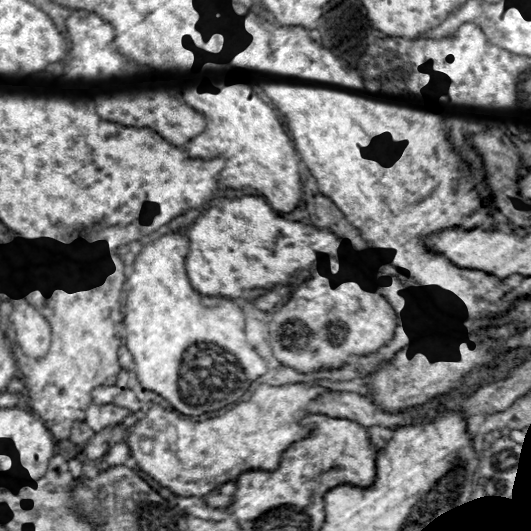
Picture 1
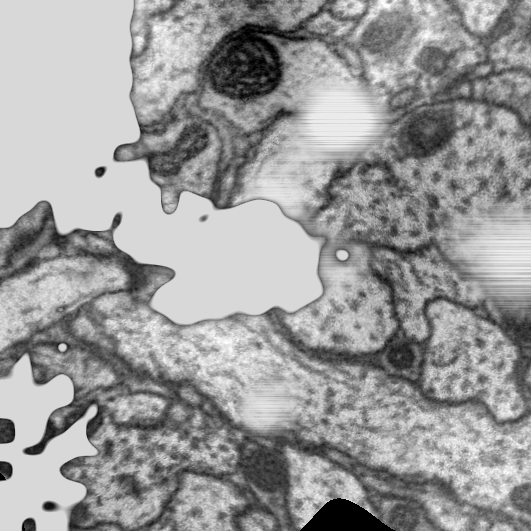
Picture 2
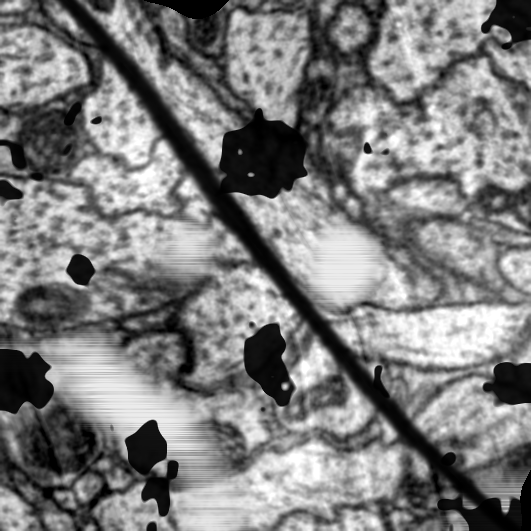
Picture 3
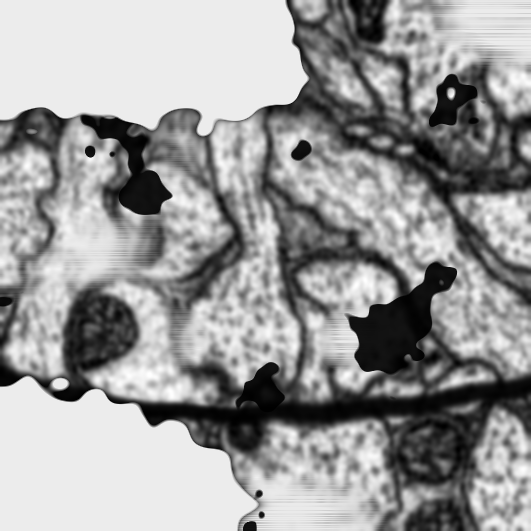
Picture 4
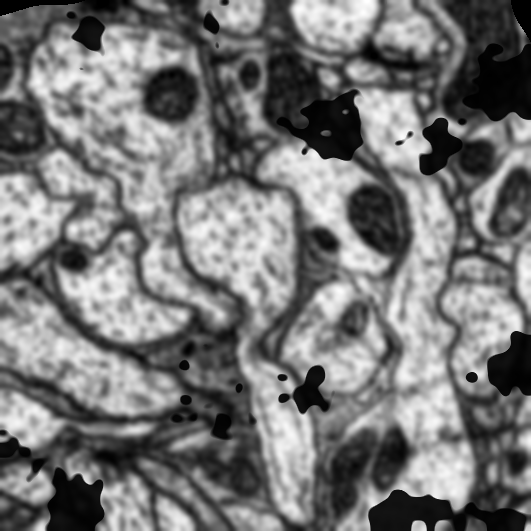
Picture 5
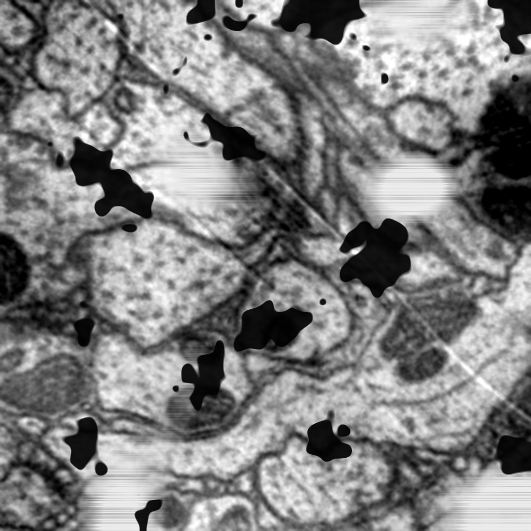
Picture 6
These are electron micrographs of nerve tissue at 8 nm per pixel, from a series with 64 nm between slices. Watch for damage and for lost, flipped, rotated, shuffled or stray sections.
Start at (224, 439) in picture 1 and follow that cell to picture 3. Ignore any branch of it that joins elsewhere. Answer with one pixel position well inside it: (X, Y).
(184, 521)

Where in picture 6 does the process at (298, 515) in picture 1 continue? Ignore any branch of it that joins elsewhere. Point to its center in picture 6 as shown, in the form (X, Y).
(302, 487)

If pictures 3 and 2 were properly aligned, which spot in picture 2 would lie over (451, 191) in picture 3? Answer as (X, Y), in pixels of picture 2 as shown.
(119, 415)

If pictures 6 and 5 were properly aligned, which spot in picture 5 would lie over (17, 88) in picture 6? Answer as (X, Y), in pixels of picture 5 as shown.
(22, 154)

